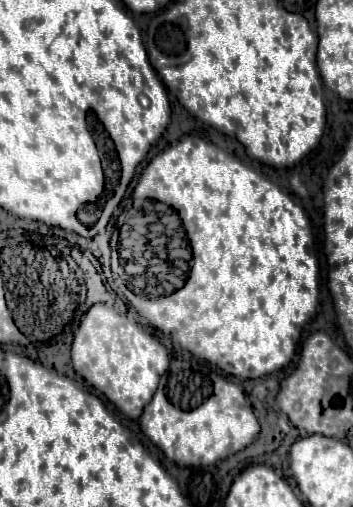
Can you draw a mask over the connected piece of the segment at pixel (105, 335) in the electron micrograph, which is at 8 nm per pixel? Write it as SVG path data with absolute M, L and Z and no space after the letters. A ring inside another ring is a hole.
M93 304L75 332L71 362L75 372L113 402L127 418L139 420L143 408L157 390L159 378L169 366L169 356L159 338L145 332L143 326L129 322L105 304Z

